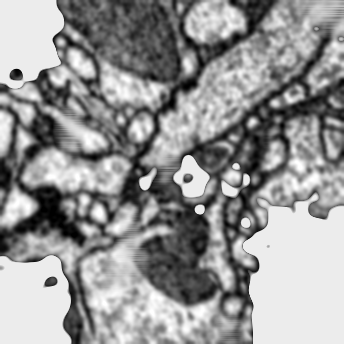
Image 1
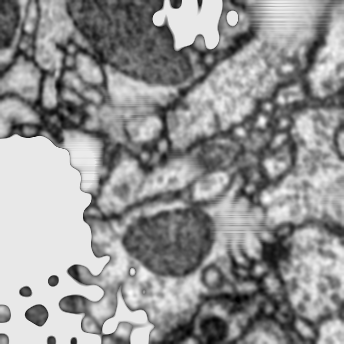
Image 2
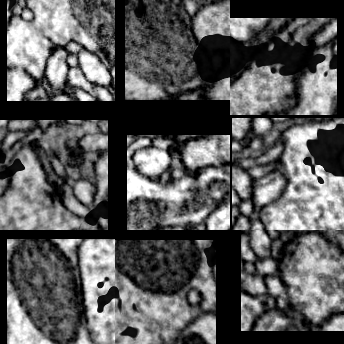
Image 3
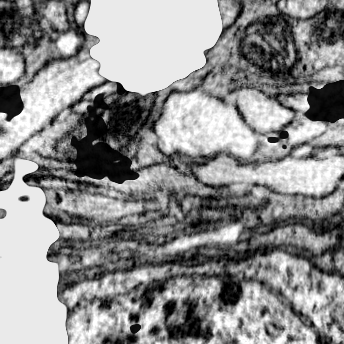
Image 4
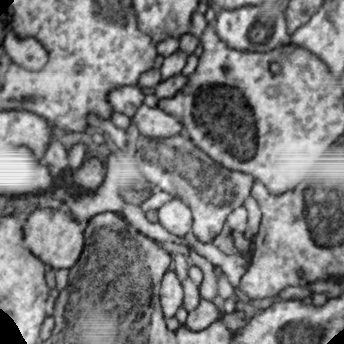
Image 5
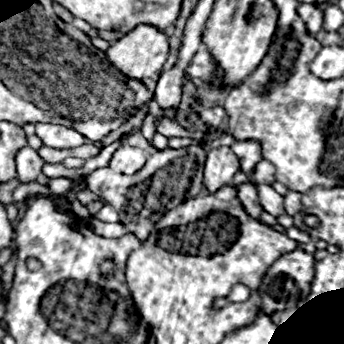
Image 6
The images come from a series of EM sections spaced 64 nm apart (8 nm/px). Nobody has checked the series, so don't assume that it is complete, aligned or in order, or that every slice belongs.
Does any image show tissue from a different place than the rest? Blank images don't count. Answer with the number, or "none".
4

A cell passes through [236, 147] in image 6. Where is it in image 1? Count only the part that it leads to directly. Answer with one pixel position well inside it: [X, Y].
[275, 156]

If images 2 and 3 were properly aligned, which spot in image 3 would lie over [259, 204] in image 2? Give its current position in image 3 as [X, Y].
[261, 222]

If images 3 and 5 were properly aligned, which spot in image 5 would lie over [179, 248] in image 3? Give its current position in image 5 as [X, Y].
[203, 110]

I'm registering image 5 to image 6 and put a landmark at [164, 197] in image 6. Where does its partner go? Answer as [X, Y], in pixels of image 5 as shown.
[202, 168]

